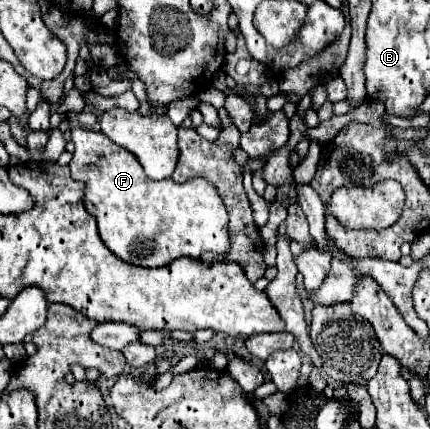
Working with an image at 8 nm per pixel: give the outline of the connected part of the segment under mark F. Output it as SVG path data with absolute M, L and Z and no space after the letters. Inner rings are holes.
M76 126L70 130L72 142L76 144L76 152L70 162L70 172L74 180L82 180L86 184L84 190L84 208L88 214L92 214L98 222L98 234L106 248L116 254L120 260L144 266L144 268L160 268L170 264L172 260L180 256L200 258L202 252L214 252L214 254L226 254L230 248L228 238L228 212L224 208L224 202L218 194L218 190L206 182L204 178L190 178L182 184L176 184L172 178L166 180L150 180L146 178L142 166L138 166L138 160L128 150L122 150L118 144L110 142L102 132L98 130L86 130L82 126ZM142 246L142 252L136 252L136 248Z

